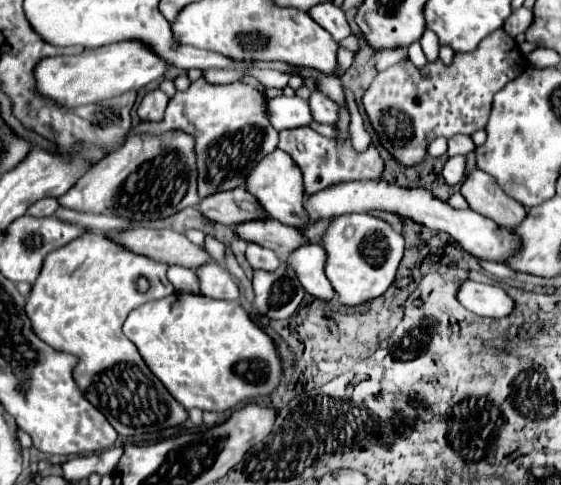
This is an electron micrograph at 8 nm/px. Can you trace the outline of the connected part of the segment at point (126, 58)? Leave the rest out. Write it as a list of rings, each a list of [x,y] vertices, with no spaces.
[[[137,40],[115,42],[99,48],[87,48],[79,56],[53,56],[43,58],[37,66],[37,90],[59,102],[61,106],[83,106],[101,102],[105,98],[121,96],[129,90],[139,90],[151,82],[165,78],[171,64],[155,54],[147,44]]]

